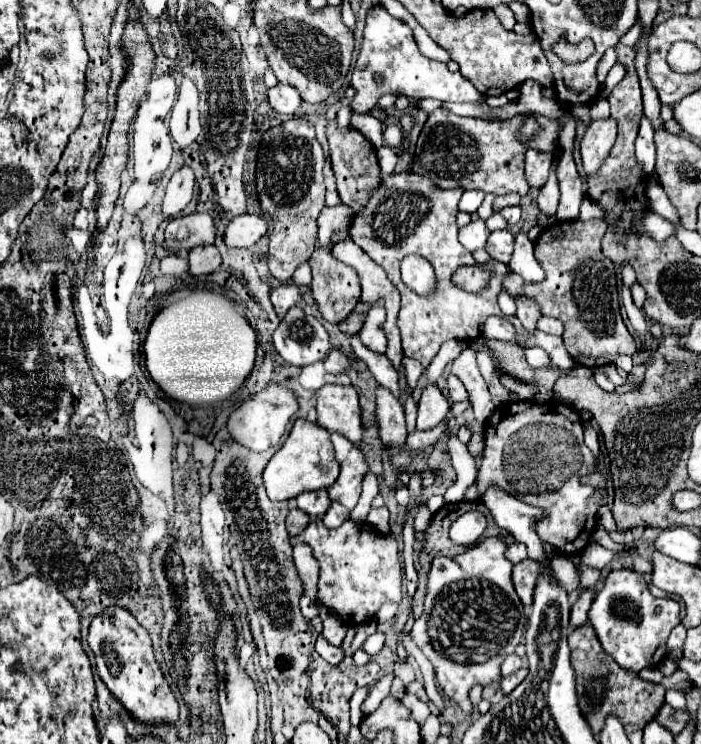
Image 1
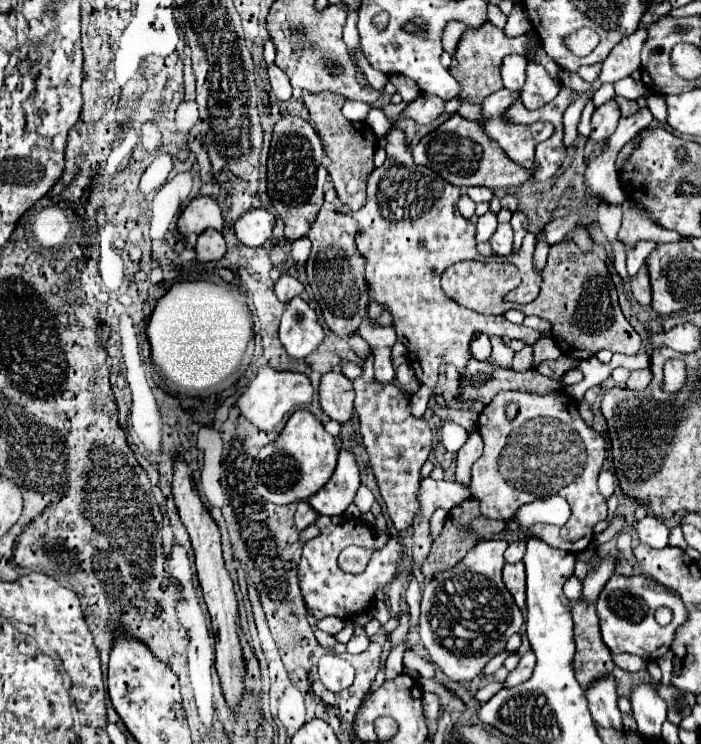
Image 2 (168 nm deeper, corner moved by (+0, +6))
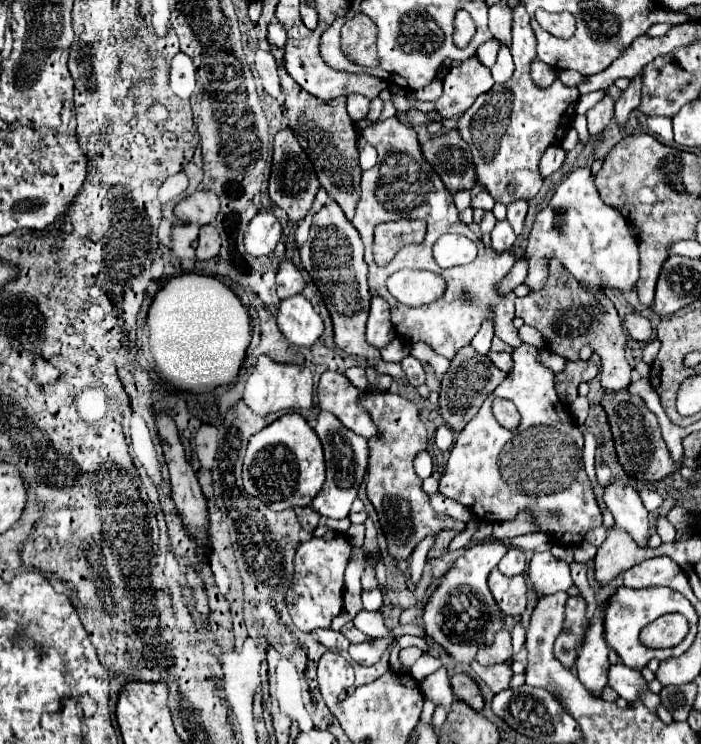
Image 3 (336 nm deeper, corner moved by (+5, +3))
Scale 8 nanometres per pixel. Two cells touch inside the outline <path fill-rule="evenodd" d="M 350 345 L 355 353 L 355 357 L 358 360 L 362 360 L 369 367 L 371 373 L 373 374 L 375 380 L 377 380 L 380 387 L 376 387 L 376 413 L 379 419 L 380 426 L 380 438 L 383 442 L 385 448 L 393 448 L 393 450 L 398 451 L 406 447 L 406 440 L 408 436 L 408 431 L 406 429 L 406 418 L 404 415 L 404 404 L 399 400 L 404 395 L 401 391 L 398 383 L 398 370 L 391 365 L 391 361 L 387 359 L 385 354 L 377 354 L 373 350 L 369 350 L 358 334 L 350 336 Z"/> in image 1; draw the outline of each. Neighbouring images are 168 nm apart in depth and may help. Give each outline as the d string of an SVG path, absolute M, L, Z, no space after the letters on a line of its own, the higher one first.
M358 334L350 336L350 345L355 353L355 357L358 360L362 360L369 367L375 380L377 380L380 387L387 387L390 390L391 395L394 395L396 400L404 395L401 391L398 383L398 370L391 365L391 361L387 359L385 354L377 354L373 350L369 350Z
M376 387L376 413L380 438L385 448L393 448L396 451L405 448L408 431L404 404L396 400L387 387Z

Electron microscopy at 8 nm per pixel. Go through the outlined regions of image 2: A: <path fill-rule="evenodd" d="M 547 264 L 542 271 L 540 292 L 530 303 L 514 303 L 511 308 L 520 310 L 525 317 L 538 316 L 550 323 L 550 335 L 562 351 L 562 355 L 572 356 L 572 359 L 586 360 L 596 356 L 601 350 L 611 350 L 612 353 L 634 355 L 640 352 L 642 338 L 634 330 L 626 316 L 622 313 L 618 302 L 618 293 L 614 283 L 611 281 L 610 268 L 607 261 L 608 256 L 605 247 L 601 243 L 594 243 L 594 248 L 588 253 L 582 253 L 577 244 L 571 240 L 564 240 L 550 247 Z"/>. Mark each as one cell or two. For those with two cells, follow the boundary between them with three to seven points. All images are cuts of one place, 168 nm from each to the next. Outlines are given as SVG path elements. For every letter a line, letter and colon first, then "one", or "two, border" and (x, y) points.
A: one

